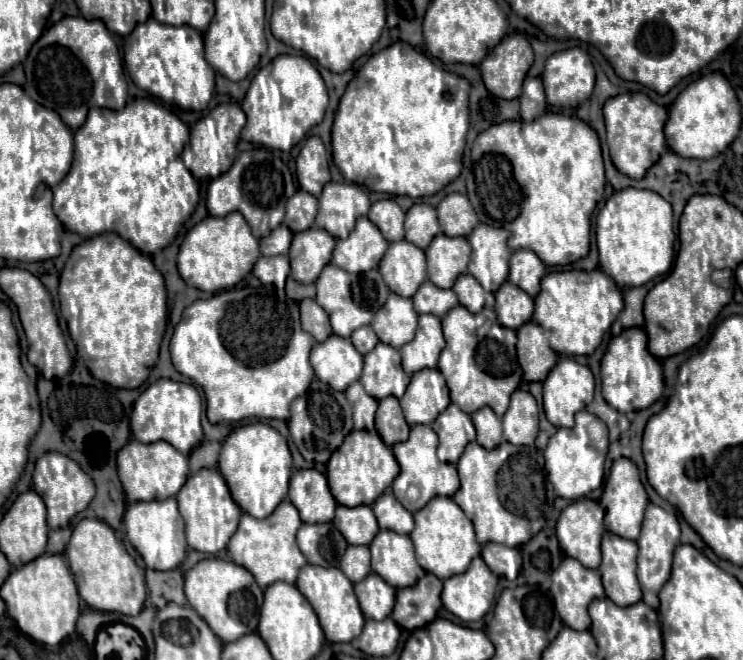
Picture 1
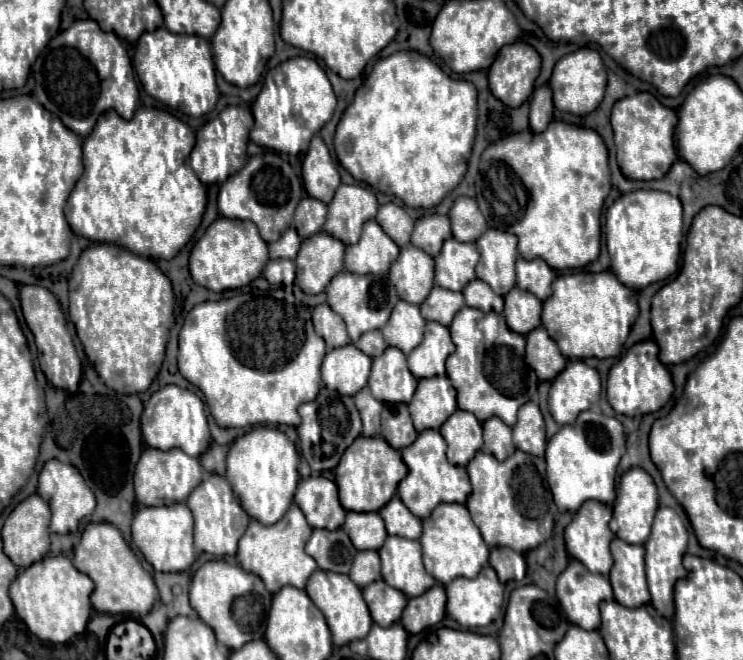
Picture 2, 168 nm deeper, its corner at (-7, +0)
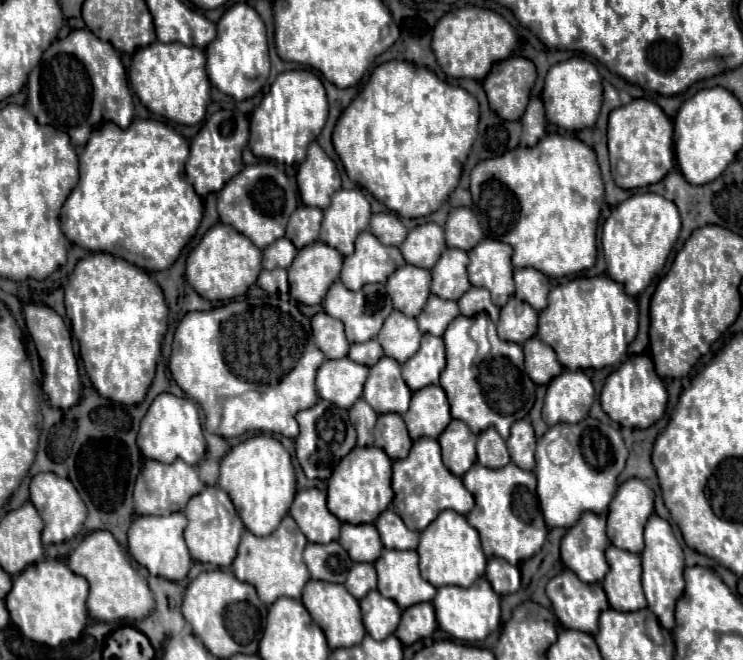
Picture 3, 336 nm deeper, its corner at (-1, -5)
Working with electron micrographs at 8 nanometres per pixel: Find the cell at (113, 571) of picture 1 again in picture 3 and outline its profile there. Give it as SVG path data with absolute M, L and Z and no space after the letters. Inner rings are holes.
M108 530L90 532L76 550L68 556L68 566L76 574L82 574L90 584L88 596L88 614L94 620L116 622L116 620L142 620L154 608L154 596L148 588L146 578L142 578L130 564L130 556L124 548L114 540Z

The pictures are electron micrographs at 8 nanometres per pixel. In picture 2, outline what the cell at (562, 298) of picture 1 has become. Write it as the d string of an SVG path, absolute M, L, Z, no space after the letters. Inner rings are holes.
M610 271L560 275L552 283L552 295L544 301L542 327L556 341L564 357L618 357L638 317L636 291L620 285Z

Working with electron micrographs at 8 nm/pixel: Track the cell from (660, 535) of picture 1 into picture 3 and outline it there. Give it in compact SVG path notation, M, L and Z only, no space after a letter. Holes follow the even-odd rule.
M652 514L650 522L646 524L644 542L646 546L640 556L642 556L642 586L644 586L646 600L648 600L648 610L656 614L656 618L666 630L672 630L674 628L674 604L682 596L682 590L684 590L684 578L682 578L684 554L672 532L672 526L656 514Z

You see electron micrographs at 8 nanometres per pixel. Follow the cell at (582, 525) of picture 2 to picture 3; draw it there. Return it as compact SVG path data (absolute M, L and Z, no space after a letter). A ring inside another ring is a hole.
M586 512L562 538L562 562L578 574L582 582L602 582L608 572L608 562L604 558L608 544L606 516Z

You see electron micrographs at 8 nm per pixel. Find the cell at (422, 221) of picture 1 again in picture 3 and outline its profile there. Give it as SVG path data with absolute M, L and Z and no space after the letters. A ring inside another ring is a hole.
M426 222L410 230L406 242L400 246L406 262L428 270L434 266L438 254L442 254L444 248L446 248L444 230L434 222Z

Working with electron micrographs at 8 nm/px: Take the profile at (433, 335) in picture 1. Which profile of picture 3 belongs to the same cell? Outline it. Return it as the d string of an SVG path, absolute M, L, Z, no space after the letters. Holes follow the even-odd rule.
M424 334L420 350L402 364L402 378L410 390L438 384L440 372L446 366L446 350L440 336Z

